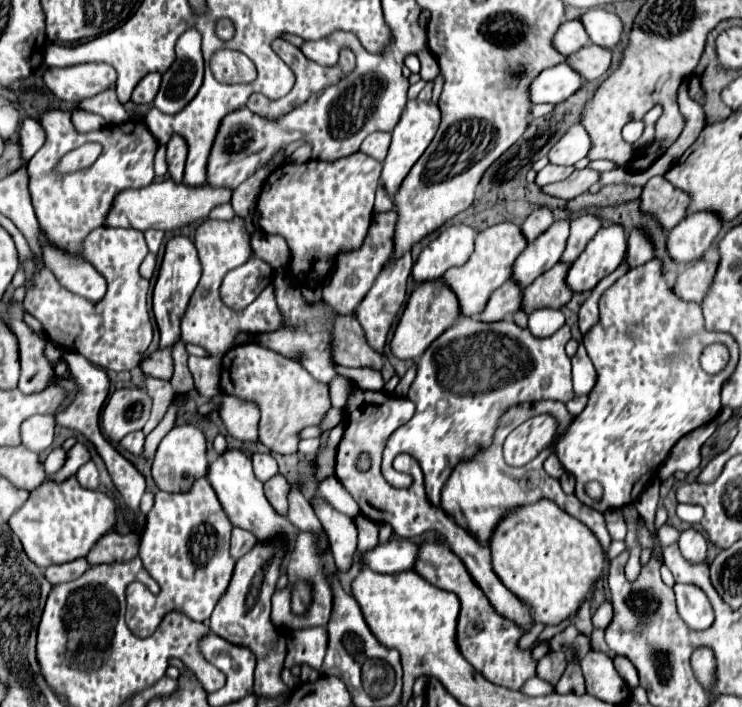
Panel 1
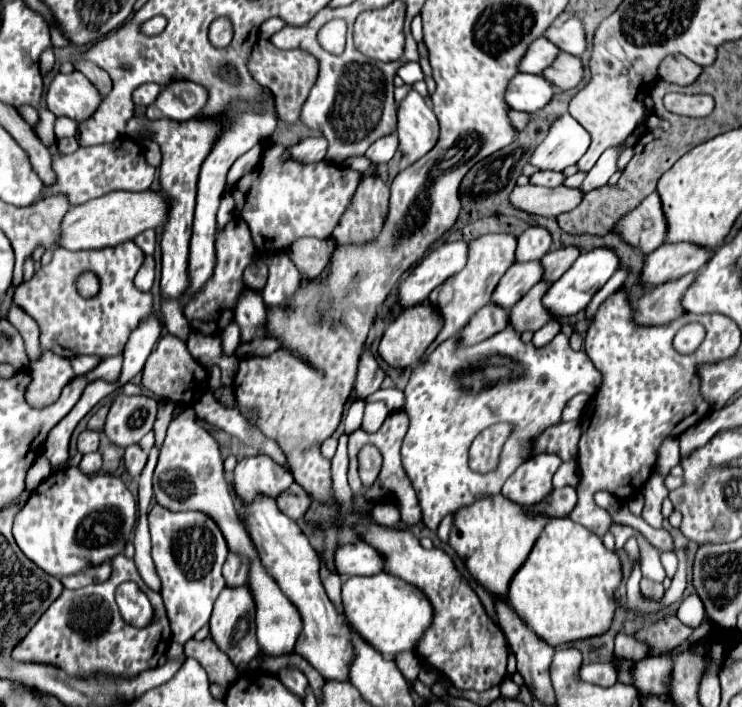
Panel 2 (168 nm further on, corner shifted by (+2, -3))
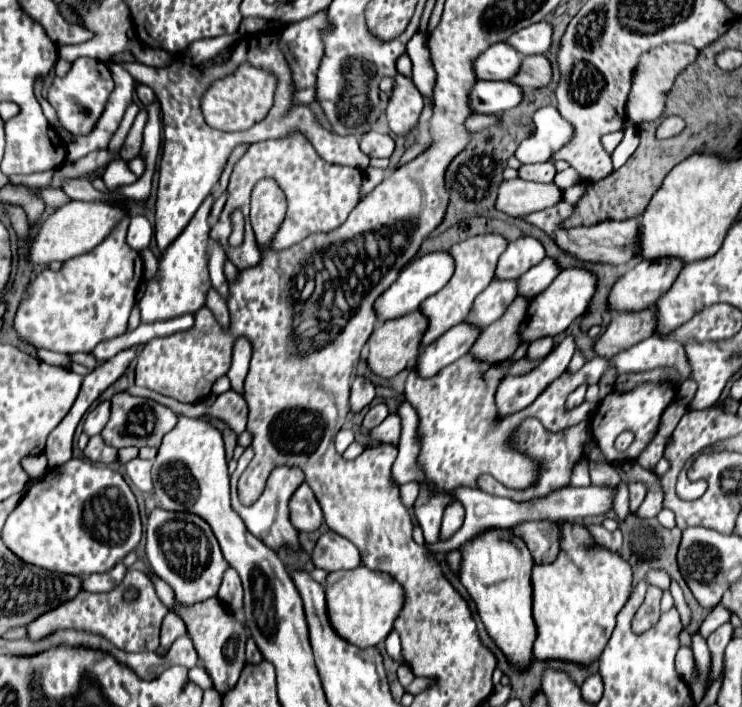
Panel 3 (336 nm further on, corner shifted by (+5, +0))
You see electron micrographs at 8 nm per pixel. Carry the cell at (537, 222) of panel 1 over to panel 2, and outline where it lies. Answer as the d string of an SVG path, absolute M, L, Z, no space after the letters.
M528 227L518 237L518 249L516 249L516 263L526 261L540 261L552 247L552 237L544 227Z

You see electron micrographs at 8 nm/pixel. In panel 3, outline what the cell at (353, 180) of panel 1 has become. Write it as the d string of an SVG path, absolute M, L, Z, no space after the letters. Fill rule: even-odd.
M291 134L283 140L265 140L265 142L251 144L247 154L233 168L233 174L229 180L227 204L223 208L219 222L211 230L211 238L219 240L223 244L227 258L237 266L237 270L253 268L263 258L263 252L261 252L261 248L255 240L255 234L251 230L251 224L249 224L249 198L251 198L253 186L259 180L273 178L287 198L285 218L283 218L279 230L275 232L275 236L271 240L271 250L279 252L279 250L291 248L293 244L299 244L301 240L305 240L311 234L331 232L337 226L341 226L347 220L349 212L357 204L357 192L361 186L361 176L363 174L357 168L335 166L335 164L325 162L301 134ZM235 210L241 210L245 216L245 240L239 248L229 248L227 238L233 230L231 214Z

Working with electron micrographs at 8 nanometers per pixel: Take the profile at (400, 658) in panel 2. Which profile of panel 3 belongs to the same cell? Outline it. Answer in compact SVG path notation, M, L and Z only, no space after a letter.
M395 630L387 636L385 646L387 646L387 654L389 654L393 660L401 662L401 642L399 642L399 636L397 636L397 632L395 632Z

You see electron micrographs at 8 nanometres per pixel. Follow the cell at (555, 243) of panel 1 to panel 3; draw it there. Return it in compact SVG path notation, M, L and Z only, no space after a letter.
M493 280L475 300L473 304L473 312L469 314L471 324L477 324L481 328L489 326L491 322L495 322L505 310L507 306L515 300L517 296L517 280Z

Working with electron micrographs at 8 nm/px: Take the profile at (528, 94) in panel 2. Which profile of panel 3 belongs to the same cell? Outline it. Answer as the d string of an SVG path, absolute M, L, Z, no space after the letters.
M479 80L473 88L473 108L479 114L501 114L521 104L525 92L513 80Z

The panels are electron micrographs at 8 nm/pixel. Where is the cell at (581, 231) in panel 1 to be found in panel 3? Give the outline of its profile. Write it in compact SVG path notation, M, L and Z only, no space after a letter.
M545 256L539 264L535 264L533 268L529 268L521 278L519 278L519 294L527 296L527 298L535 298L539 292L543 292L561 272L559 264Z

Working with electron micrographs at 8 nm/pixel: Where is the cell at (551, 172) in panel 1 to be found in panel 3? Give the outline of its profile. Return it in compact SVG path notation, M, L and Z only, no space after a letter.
M553 162L523 164L519 168L519 176L523 180L533 180L533 182L553 182L553 178L555 178L555 166L553 166Z

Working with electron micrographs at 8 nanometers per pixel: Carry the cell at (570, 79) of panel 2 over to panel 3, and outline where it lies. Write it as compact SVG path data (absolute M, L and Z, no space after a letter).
M527 56L521 64L521 72L513 78L521 88L543 88L553 80L553 64L545 56Z

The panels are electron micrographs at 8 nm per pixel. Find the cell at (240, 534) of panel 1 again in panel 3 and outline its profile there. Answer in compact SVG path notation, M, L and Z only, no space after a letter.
M227 568L227 572L223 574L223 582L219 588L219 596L231 606L235 608L235 612L239 608L243 608L243 588L241 588L241 578L237 576L237 572L233 568Z

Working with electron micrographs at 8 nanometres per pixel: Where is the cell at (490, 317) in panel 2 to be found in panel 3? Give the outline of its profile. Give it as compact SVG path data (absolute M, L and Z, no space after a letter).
M457 324L457 328L451 328L437 340L437 344L431 344L425 348L425 352L417 360L417 372L419 376L433 376L441 368L453 364L461 356L465 356L471 346L477 342L477 336L481 334L481 328L475 324Z

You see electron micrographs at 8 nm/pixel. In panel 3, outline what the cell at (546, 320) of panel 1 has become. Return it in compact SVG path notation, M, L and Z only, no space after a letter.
M543 336L543 338L537 338L529 344L529 350L527 350L527 356L533 356L533 358L543 358L551 352L553 348L553 338L551 336Z

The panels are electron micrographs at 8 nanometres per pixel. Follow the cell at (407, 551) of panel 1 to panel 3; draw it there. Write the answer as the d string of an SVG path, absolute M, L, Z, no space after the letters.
M325 532L313 548L313 564L327 572L353 570L361 566L361 554L353 542L337 532Z

